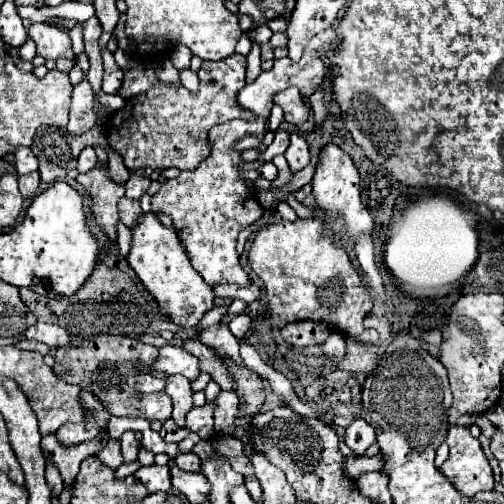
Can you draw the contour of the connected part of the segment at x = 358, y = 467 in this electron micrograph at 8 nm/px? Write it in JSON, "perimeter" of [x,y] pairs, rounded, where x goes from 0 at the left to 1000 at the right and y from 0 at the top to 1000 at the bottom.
{"perimeter":[[[696,903],[696,907],[685,907],[681,915],[681,938],[692,950],[708,950],[716,938],[728,938],[728,935],[756,935],[756,927],[760,927],[756,903],[744,903],[744,907]]]}

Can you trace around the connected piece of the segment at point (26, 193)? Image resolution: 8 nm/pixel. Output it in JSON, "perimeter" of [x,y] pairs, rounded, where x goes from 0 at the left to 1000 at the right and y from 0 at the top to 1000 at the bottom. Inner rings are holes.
{"perimeter":[[[69,339],[69,343],[58,343],[58,347],[42,347],[38,351],[38,375],[42,375],[42,387],[46,387],[46,395],[62,395],[69,383],[73,383],[73,375],[77,375],[77,343]]]}

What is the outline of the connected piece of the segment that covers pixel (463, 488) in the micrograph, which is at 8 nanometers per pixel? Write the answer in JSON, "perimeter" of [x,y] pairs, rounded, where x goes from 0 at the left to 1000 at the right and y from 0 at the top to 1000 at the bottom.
{"perimeter":[[[895,843],[883,879],[891,883],[891,911],[879,919],[879,942],[891,946],[919,982],[942,982],[982,966],[974,923],[931,847]]]}

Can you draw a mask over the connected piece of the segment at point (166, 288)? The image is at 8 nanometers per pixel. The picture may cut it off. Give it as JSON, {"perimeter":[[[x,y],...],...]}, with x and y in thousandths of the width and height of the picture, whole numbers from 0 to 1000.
{"perimeter":[[[280,423],[272,446],[260,454],[264,478],[256,498],[256,526],[284,558],[288,569],[312,593],[319,621],[335,625],[351,645],[387,653],[395,633],[423,609],[423,573],[399,554],[399,546],[379,530],[375,510],[363,486],[351,474],[351,462],[339,450],[327,450],[308,423]]]}

